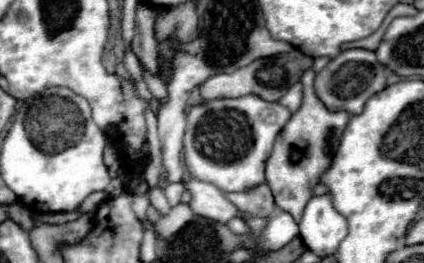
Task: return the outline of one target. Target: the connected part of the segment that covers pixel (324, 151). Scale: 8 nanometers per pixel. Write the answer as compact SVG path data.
M305 70L301 76L305 104L301 104L299 112L295 112L291 116L289 126L285 126L279 132L277 142L275 142L275 150L265 164L265 180L273 192L275 206L289 212L295 222L301 220L303 208L309 202L309 198L313 196L313 188L315 188L317 180L329 170L333 156L341 144L343 130L351 118L347 112L329 112L317 100L317 96L313 92L313 80L315 80L315 72Z

